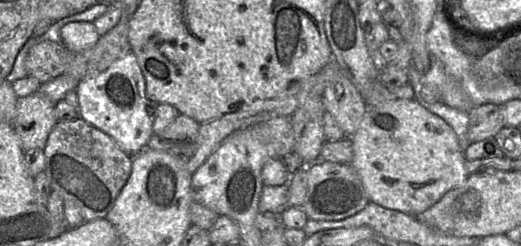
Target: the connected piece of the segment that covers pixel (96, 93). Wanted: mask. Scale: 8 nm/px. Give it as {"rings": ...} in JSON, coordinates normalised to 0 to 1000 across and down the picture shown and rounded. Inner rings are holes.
{"rings":[[[253,207],[186,309],[157,321],[146,374],[152,472],[163,496],[211,553],[253,642],[282,606],[301,423],[280,390],[278,321]]]}

